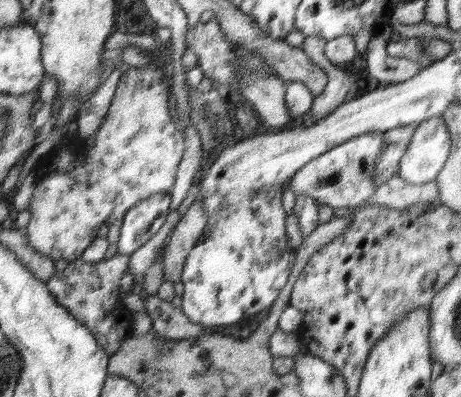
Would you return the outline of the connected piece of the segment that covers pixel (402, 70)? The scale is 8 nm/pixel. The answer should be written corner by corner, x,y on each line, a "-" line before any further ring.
373,37
367,45
365,51
365,63
367,63
367,73
376,79
380,85
397,84
412,79
423,69
415,61
401,58
390,57
383,49
373,51

